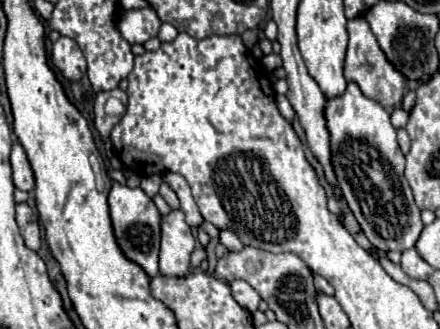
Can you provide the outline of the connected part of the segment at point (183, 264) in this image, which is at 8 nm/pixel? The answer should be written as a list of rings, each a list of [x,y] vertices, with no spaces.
[[[172,210],[162,218],[162,246],[160,246],[160,274],[186,276],[190,270],[190,254],[194,250],[192,228],[186,224],[180,210]]]

